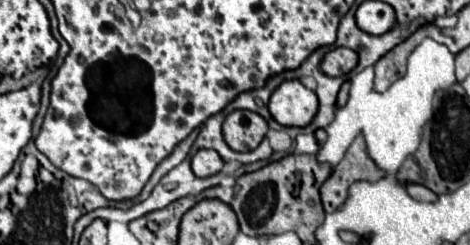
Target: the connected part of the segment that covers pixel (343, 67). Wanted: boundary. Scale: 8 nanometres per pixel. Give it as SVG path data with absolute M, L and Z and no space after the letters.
M336 47L324 55L320 67L326 75L342 77L348 75L356 67L356 63L358 63L358 55L354 55L354 51L350 51L348 47Z

